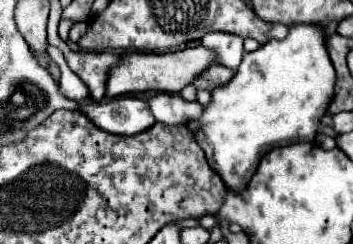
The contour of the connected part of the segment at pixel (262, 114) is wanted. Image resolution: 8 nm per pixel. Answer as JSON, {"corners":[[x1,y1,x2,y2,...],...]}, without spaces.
{"corners":[[312,24,290,26,290,32,284,40,270,40,258,50,244,54,234,78,212,92,212,100,204,106,202,116,186,122,186,128,194,132,194,138,204,150,208,164,224,180,226,188,236,192,244,190,256,172,262,154,272,150,276,144,290,140,314,142,320,116,326,112,330,104,330,92,334,90,334,66,326,56,324,42,326,36,322,36,322,30,314,28]]}

